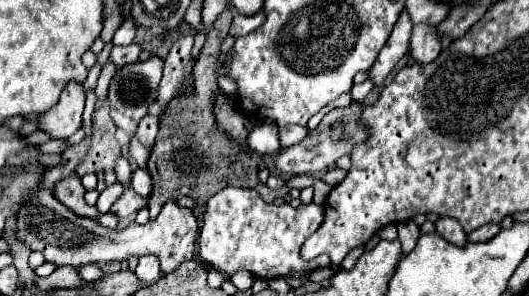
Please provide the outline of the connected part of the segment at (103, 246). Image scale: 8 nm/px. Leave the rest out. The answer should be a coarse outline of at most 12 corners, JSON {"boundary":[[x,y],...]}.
{"boundary":[[46,190],[18,238],[56,268],[154,254],[164,274],[194,257],[192,210],[168,200],[148,224],[104,228]]}

